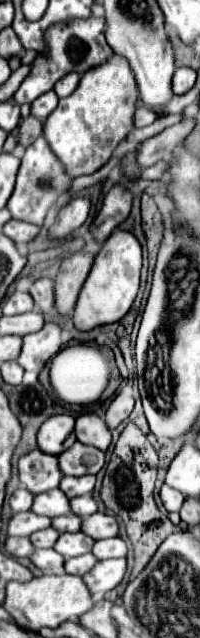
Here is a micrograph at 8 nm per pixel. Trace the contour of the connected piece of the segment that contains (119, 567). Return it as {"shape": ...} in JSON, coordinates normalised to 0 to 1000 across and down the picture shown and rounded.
{"shape":[[[625,873],[530,876],[480,882],[460,895],[420,901],[420,911],[460,929],[530,929],[560,926],[630,901],[635,878]]]}

